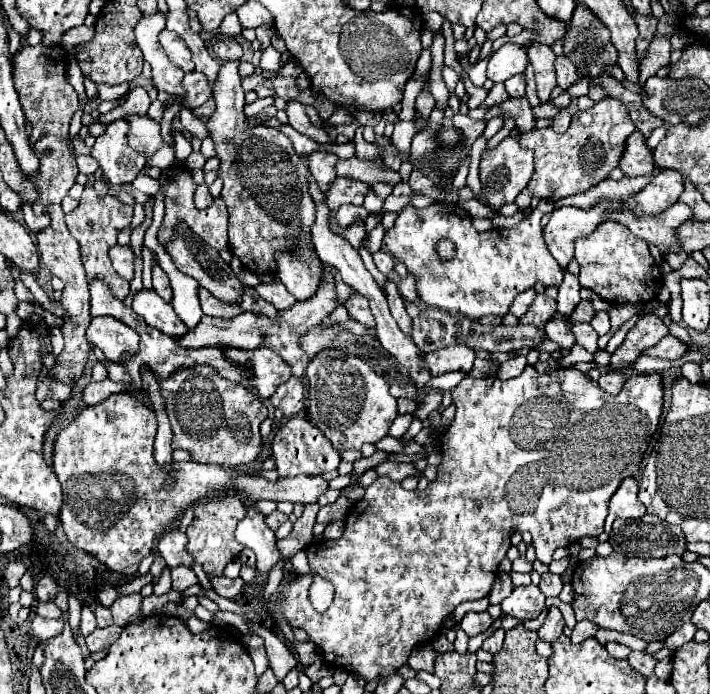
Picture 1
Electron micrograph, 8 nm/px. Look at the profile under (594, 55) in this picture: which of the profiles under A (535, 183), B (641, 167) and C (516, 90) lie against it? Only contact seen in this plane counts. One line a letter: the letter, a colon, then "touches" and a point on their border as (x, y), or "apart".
A: touches (626, 109)
B: touches (643, 133)
C: apart

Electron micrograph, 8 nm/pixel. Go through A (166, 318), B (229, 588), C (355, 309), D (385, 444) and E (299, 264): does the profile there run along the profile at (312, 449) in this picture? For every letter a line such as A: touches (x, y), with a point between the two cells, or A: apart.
A: apart
B: apart
C: apart
D: apart
E: apart

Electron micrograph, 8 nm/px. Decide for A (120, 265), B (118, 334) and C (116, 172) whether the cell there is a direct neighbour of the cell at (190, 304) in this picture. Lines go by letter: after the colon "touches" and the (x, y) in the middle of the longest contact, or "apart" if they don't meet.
A: apart
B: apart
C: apart

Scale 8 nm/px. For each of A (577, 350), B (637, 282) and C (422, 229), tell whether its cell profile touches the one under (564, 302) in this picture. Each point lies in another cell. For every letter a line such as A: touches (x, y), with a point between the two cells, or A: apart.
A: apart
B: touches (579, 282)
C: touches (562, 277)

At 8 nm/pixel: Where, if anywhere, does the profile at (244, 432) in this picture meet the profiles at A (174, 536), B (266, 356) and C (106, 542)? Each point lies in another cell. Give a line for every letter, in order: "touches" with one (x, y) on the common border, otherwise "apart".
A: apart
B: touches (257, 393)
C: touches (214, 463)

